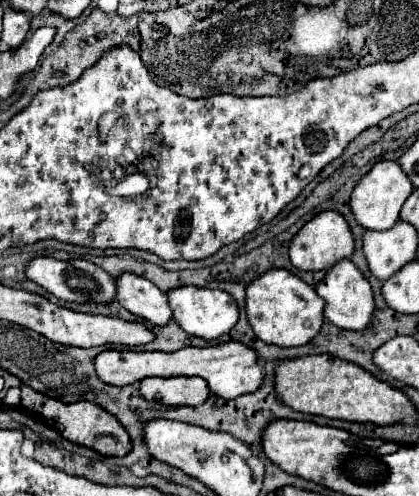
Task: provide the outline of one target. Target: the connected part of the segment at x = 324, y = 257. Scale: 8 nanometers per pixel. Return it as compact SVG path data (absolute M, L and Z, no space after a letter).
M322 211L314 215L290 241L290 261L300 271L320 271L330 269L340 259L350 257L354 251L354 239L346 219L338 211Z

